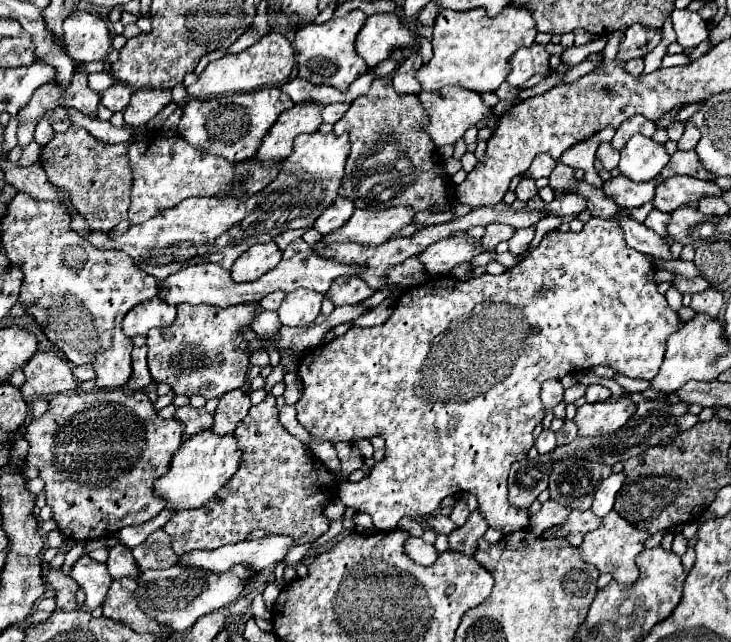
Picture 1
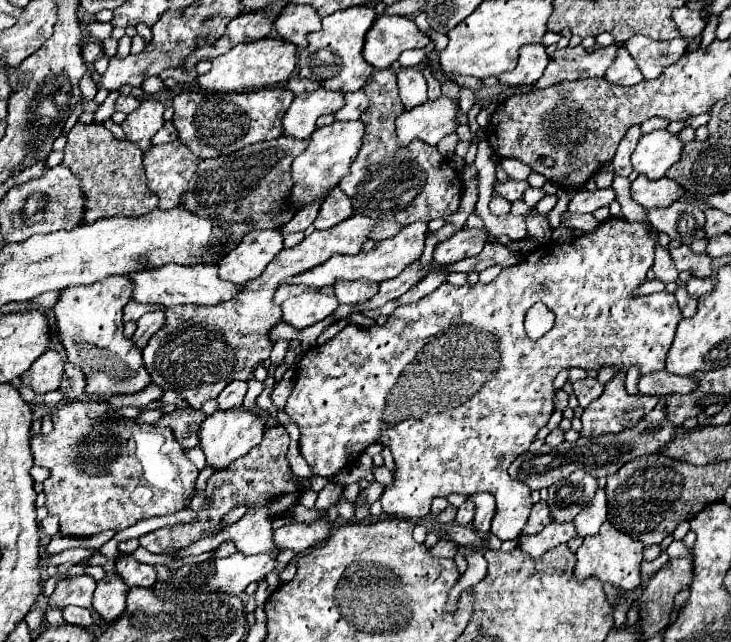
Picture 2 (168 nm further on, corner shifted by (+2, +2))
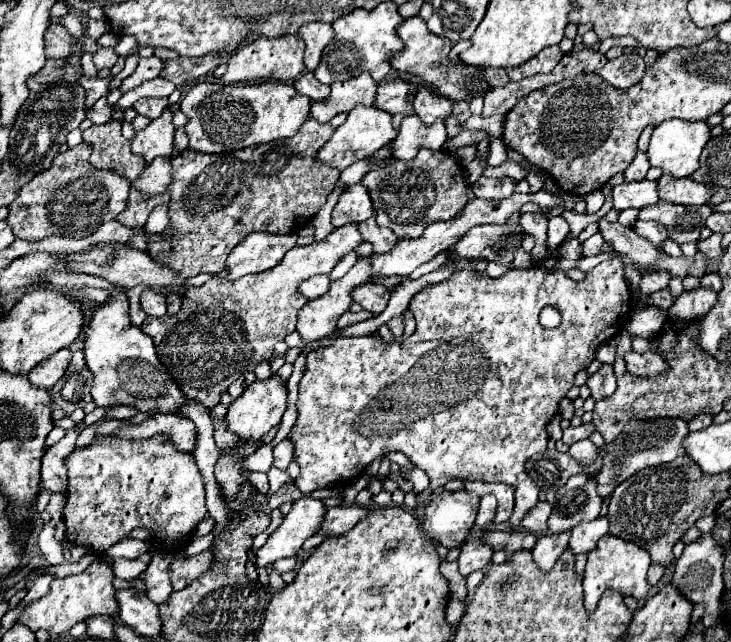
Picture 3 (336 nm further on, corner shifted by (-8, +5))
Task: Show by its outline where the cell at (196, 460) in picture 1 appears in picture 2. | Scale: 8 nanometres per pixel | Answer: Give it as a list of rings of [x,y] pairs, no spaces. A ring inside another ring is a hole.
[[[232,407],[230,411],[218,409],[202,423],[200,447],[206,453],[208,465],[214,465],[216,469],[226,469],[238,457],[244,457],[252,447],[256,447],[262,441],[262,435],[264,435],[264,421],[254,411],[246,407]]]

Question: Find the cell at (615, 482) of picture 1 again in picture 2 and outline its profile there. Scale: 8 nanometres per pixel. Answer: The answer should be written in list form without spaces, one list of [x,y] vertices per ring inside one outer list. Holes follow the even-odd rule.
[[[598,489],[592,503],[584,507],[576,517],[574,517],[574,527],[578,537],[588,537],[596,535],[600,531],[600,525],[606,521],[606,493],[604,489]]]

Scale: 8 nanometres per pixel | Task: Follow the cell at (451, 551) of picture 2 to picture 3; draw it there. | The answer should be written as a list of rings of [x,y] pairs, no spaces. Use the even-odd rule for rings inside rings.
[[[466,540],[462,546],[460,546],[460,558],[458,558],[458,566],[460,566],[460,574],[462,576],[468,576],[470,572],[474,570],[482,570],[490,558],[492,558],[492,550],[478,542],[478,540]]]

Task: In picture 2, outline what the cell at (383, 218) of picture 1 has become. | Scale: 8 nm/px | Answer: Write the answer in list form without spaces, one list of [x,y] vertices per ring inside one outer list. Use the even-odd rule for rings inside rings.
[[[354,213],[350,219],[338,223],[338,227],[332,229],[324,229],[324,231],[314,231],[310,237],[304,237],[304,241],[300,245],[294,245],[290,249],[282,249],[278,253],[278,257],[274,259],[274,263],[268,263],[266,271],[244,285],[244,289],[234,295],[234,299],[226,301],[226,303],[218,303],[218,305],[178,305],[178,307],[168,307],[166,309],[166,323],[164,327],[152,335],[152,339],[148,341],[148,345],[142,349],[144,355],[144,365],[148,369],[148,373],[152,375],[152,383],[156,383],[158,387],[162,387],[164,391],[176,391],[180,393],[190,407],[200,409],[206,401],[216,399],[218,393],[232,383],[234,379],[242,379],[248,381],[256,369],[256,365],[260,365],[262,361],[266,361],[270,357],[270,351],[274,347],[272,339],[270,339],[270,331],[282,323],[282,309],[278,305],[272,303],[272,297],[278,289],[278,285],[286,279],[286,277],[294,277],[300,275],[304,271],[310,271],[318,265],[322,265],[326,259],[330,259],[332,255],[356,255],[362,249],[362,243],[368,239],[372,227],[378,221],[368,219],[364,215]]]

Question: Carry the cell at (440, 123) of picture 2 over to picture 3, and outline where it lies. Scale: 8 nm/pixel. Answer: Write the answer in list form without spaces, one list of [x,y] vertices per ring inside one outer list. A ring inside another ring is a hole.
[[[416,114],[404,116],[400,132],[392,142],[392,156],[400,160],[412,160],[420,148],[440,150],[448,140],[444,120],[436,120],[432,126],[426,126]]]

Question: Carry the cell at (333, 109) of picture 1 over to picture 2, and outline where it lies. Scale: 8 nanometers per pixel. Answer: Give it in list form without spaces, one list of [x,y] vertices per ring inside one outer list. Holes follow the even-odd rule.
[[[362,89],[354,91],[354,93],[346,93],[344,99],[346,99],[346,105],[334,115],[340,121],[360,119],[360,115],[370,107],[370,99],[366,99],[366,93]]]

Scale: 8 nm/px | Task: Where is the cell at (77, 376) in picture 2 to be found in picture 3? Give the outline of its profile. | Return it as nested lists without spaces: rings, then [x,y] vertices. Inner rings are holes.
[[[78,350],[70,360],[68,372],[50,390],[50,396],[58,408],[62,408],[66,414],[72,414],[76,408],[84,408],[88,402],[92,402],[92,382],[92,372],[84,362],[82,350]]]

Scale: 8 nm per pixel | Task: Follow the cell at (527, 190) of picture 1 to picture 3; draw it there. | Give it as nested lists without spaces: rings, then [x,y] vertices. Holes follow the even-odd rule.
[[[480,176],[474,184],[472,184],[472,192],[476,198],[484,198],[484,200],[502,200],[514,194],[516,188],[516,180],[504,176],[504,178],[486,178]]]

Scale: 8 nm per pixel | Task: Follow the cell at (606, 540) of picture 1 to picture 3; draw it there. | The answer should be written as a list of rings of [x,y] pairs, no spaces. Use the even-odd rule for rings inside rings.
[[[612,534],[602,536],[598,540],[598,546],[592,552],[588,552],[588,564],[586,564],[586,572],[584,572],[584,604],[586,604],[586,608],[594,610],[606,588],[620,592],[622,596],[634,596],[638,600],[646,598],[650,592],[650,584],[646,580],[646,572],[648,572],[650,564],[652,564],[652,560],[650,560],[648,552],[644,548],[640,548],[638,544],[622,540]]]

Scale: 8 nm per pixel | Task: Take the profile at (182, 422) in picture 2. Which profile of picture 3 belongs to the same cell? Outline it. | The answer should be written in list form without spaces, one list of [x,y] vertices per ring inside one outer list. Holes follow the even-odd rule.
[[[154,414],[152,418],[144,420],[142,424],[130,424],[114,434],[122,438],[150,438],[154,434],[168,434],[174,442],[174,446],[182,452],[192,452],[196,446],[196,426],[190,418],[184,418],[180,414]]]

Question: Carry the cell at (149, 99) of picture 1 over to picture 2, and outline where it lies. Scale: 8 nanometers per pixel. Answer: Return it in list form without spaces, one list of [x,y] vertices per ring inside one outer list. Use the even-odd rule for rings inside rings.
[[[150,97],[142,99],[138,111],[132,111],[128,115],[128,119],[122,123],[126,139],[130,143],[134,143],[136,147],[140,147],[142,151],[148,151],[152,147],[152,137],[164,125],[162,113],[164,113],[162,103],[158,103]]]

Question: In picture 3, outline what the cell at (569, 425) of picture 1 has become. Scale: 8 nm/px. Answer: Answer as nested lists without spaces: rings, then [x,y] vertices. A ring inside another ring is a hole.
[[[580,440],[570,446],[568,454],[572,454],[576,460],[580,458],[582,464],[594,462],[597,458],[597,447],[590,440]]]

